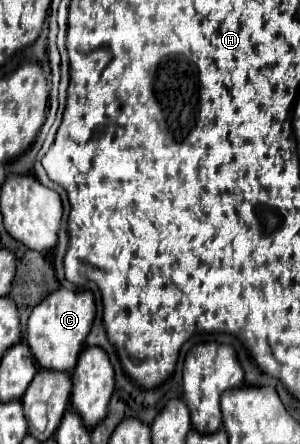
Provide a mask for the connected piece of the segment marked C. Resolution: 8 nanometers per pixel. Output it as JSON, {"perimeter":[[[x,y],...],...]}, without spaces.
{"perimeter":[[[58,288],[38,306],[34,306],[28,318],[26,344],[30,346],[36,364],[44,370],[72,372],[78,362],[78,354],[86,344],[86,336],[92,328],[94,316],[96,316],[96,304],[90,290],[72,292],[66,288]]]}

